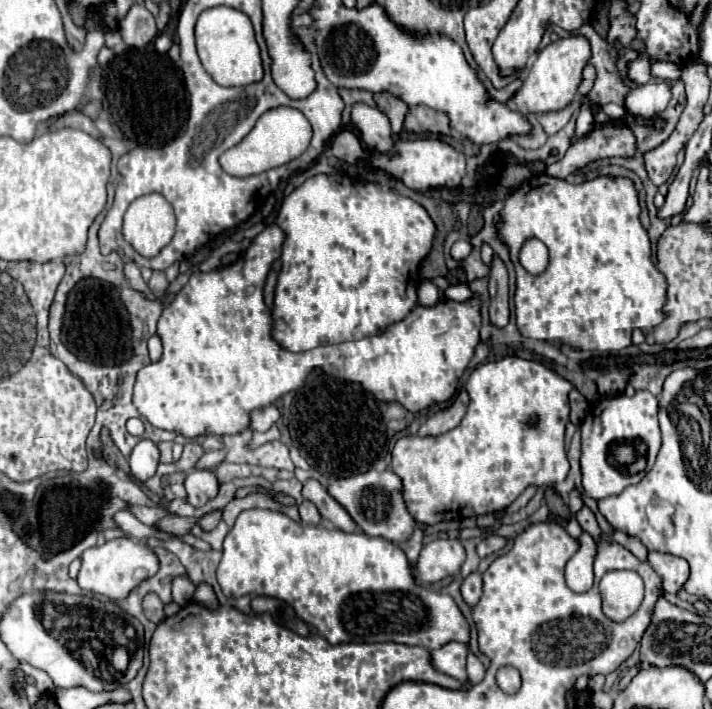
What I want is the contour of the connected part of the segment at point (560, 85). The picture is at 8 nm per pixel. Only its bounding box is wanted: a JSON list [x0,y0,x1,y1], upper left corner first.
[512,34,592,114]

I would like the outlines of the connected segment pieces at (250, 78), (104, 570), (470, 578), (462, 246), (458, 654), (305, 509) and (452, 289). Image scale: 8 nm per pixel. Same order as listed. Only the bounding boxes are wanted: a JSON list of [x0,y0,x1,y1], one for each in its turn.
[[196,6,262,86],[78,538,158,600],[462,572,482,606],[452,240,472,260],[432,642,466,682],[300,500,322,524],[444,284,472,302]]

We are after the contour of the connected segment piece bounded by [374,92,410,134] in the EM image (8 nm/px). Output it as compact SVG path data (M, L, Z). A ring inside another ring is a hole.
M378 92L378 94L374 94L374 100L376 100L376 106L394 124L394 134L400 134L404 130L404 116L410 110L410 104L404 102L400 96L390 94L390 92Z

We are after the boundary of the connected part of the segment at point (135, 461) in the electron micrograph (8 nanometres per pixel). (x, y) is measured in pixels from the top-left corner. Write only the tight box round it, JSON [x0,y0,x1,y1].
[130,440,160,482]

